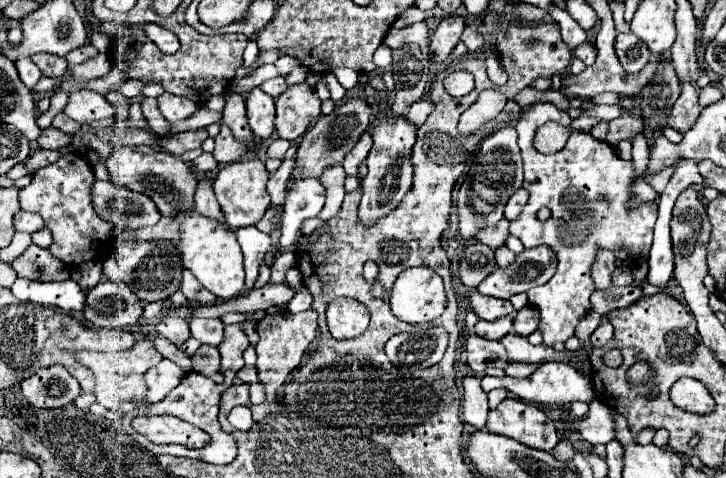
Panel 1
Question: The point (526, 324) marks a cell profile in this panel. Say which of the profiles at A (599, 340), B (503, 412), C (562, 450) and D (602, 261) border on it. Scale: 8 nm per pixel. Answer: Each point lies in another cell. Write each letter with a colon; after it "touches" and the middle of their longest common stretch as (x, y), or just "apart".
A: apart
B: apart
C: apart
D: apart

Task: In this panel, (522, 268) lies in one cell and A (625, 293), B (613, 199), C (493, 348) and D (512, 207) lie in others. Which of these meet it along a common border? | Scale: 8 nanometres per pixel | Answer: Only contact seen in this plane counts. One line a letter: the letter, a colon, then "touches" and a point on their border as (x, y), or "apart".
A: apart
B: touches (556, 263)
C: apart
D: apart

